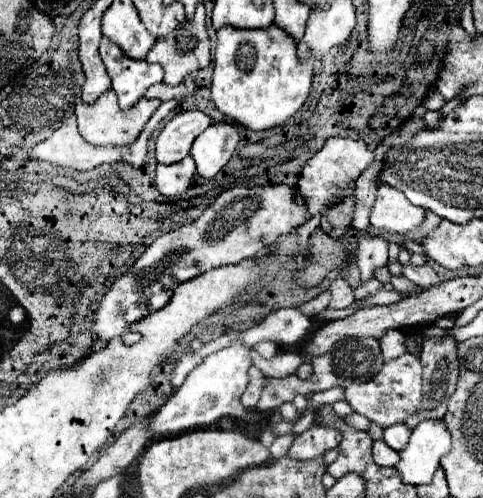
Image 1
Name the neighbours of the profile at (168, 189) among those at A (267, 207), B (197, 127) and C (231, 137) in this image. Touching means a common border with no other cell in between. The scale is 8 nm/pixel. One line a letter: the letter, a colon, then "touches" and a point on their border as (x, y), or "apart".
A: apart
B: touches (172, 163)
C: touches (194, 164)

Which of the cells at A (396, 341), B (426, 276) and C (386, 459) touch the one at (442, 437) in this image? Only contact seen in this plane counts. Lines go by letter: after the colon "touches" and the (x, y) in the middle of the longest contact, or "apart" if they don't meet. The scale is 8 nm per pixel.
A: apart
B: apart
C: touches (399, 458)

